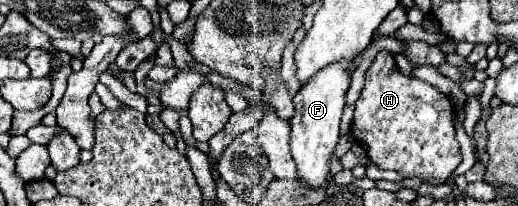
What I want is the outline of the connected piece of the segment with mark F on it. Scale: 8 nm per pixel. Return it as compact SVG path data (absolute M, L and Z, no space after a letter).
M336 63L332 67L324 67L308 87L300 87L300 91L294 95L294 117L290 119L290 147L292 147L292 157L298 167L298 181L306 189L320 189L330 171L330 157L334 155L336 143L338 143L338 125L344 109L344 95L350 87L350 77L348 69L352 63Z

